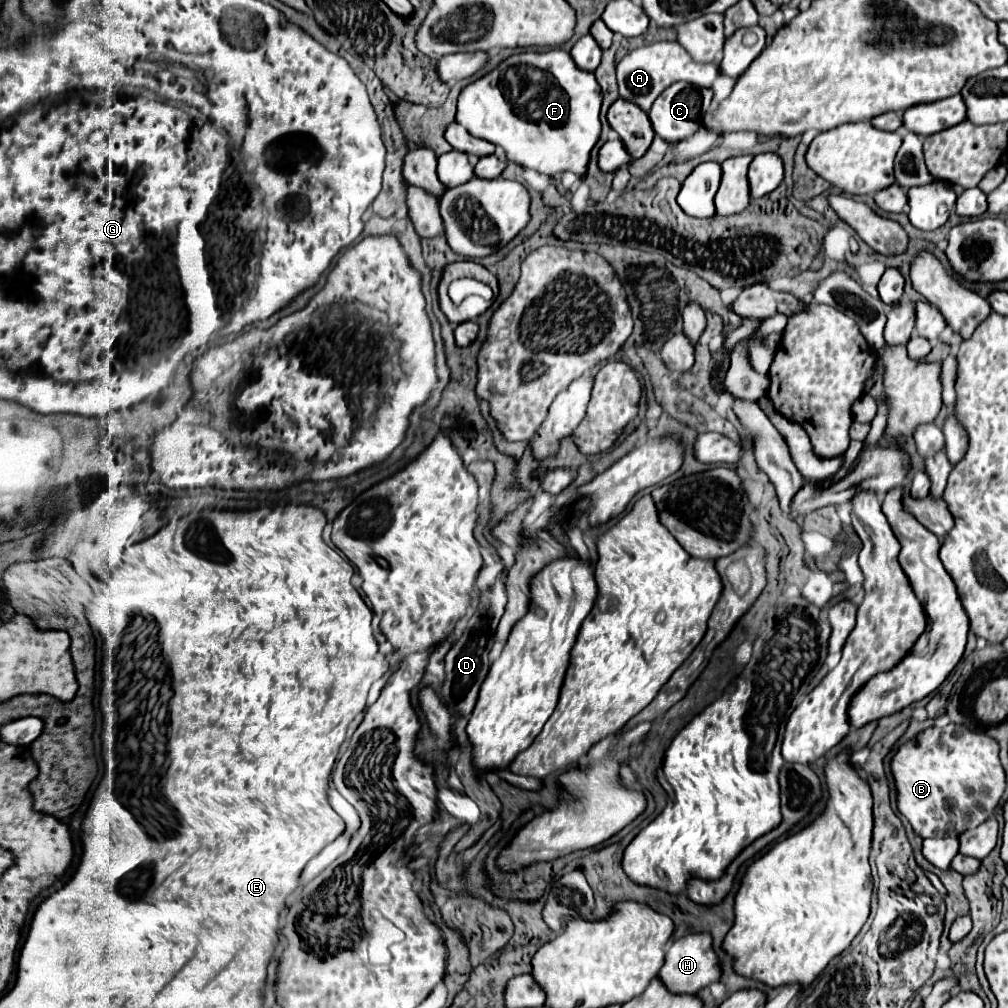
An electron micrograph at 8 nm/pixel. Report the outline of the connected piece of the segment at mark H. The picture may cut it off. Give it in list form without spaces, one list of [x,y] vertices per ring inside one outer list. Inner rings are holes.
[[[695,933],[695,935],[685,935],[677,941],[673,941],[673,945],[669,947],[667,955],[665,955],[665,963],[659,971],[659,979],[663,981],[663,985],[677,995],[695,995],[699,993],[699,989],[715,983],[719,979],[721,971],[719,971],[719,959],[711,947],[711,935],[707,933]]]

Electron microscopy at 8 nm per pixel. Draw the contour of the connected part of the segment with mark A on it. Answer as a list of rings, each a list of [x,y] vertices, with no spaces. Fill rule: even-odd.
[[[651,43],[645,47],[639,47],[631,53],[627,53],[615,67],[617,71],[617,83],[619,83],[619,97],[625,101],[631,101],[639,105],[641,109],[649,111],[653,101],[673,83],[687,81],[697,87],[711,87],[713,81],[719,77],[719,65],[717,63],[695,63],[691,61],[689,53],[679,43]]]

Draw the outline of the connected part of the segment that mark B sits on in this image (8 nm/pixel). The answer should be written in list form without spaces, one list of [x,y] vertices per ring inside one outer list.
[[[965,725],[929,727],[915,739],[905,741],[891,759],[897,789],[897,809],[923,839],[939,835],[961,835],[969,827],[987,821],[1003,791],[1005,771],[999,761],[999,745],[985,733],[969,731]]]

